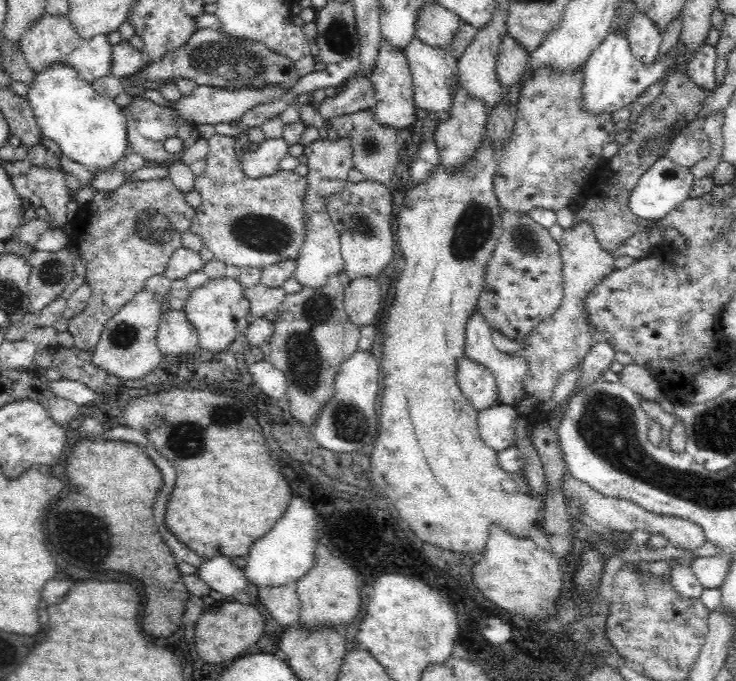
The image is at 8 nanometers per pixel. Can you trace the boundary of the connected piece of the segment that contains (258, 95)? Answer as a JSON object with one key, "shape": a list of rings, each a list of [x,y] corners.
{"shape":[[[198,85],[189,96],[183,96],[175,101],[173,110],[184,122],[193,125],[198,124],[220,124],[220,122],[231,123],[241,120],[242,115],[251,108],[267,105],[281,99],[289,89],[281,88],[281,85],[268,86],[260,89],[220,89],[216,86]]]}

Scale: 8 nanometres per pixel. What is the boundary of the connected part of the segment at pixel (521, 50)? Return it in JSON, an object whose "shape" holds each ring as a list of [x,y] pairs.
{"shape":[[[502,36],[496,56],[496,76],[506,89],[520,80],[529,60],[529,53],[513,36]]]}

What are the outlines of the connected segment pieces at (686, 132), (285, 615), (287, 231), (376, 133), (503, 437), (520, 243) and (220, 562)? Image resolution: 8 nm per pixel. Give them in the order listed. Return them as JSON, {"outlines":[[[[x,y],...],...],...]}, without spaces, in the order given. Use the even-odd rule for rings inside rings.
{"outlines":[[[[689,123],[678,135],[673,137],[666,156],[680,166],[691,169],[700,162],[710,150],[710,141],[702,125]]],[[[294,585],[273,586],[258,590],[260,602],[278,624],[290,626],[297,623],[300,614],[300,601]]],[[[214,134],[209,145],[206,170],[195,178],[193,186],[202,202],[189,231],[199,235],[203,246],[225,265],[266,268],[290,258],[296,261],[306,237],[303,198],[307,178],[280,170],[270,176],[250,178],[240,168],[234,137]]],[[[364,108],[349,115],[336,116],[331,122],[339,136],[345,136],[350,141],[354,168],[364,174],[364,178],[386,184],[398,165],[397,130],[395,127],[376,122],[373,112],[372,108]]],[[[500,404],[499,406],[484,409],[482,412],[478,410],[476,416],[476,427],[478,427],[478,435],[484,441],[486,446],[496,452],[510,447],[512,440],[514,440],[514,422],[520,416],[514,406],[506,406]]],[[[501,210],[501,237],[485,266],[477,309],[493,330],[514,342],[558,310],[563,296],[563,263],[559,244],[527,214]]],[[[217,556],[208,559],[199,566],[197,575],[222,596],[237,596],[244,594],[249,584],[244,571],[230,561],[230,557]]]]}

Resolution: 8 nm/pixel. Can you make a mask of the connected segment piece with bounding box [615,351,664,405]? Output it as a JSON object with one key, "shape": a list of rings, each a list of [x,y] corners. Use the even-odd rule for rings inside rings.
{"shape":[[[616,351],[615,360],[624,365],[624,370],[619,374],[619,377],[625,387],[631,388],[646,401],[664,405],[664,391],[657,378],[652,378],[652,374],[643,366],[636,365],[634,359],[626,352]]]}

